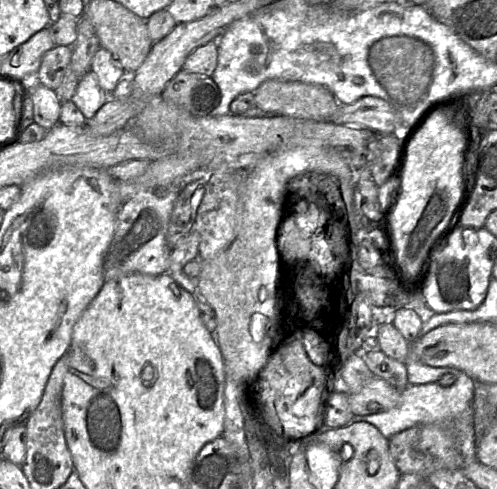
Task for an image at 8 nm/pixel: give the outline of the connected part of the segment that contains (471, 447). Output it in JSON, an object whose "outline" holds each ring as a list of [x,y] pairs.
{"outline":[[[457,372],[457,377],[459,377],[459,379],[456,379],[457,383],[454,382],[450,387],[442,387],[438,383],[408,385],[405,390],[401,391],[400,402],[391,410],[354,417],[353,421],[373,425],[386,439],[390,439],[393,435],[416,425],[447,423],[453,436],[459,442],[460,450],[467,460],[467,464],[478,461],[472,408],[475,380],[463,372]]]}

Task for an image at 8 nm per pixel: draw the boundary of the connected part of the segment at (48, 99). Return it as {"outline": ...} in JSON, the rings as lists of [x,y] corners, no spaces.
{"outline":[[[33,80],[27,81],[27,98],[33,101],[34,121],[47,131],[60,124],[61,102],[54,90],[43,85],[34,83]]]}

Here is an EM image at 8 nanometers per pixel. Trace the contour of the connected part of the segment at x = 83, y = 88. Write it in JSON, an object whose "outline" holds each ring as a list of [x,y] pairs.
{"outline":[[[90,70],[80,79],[71,101],[82,112],[85,119],[90,120],[108,101],[109,96],[100,87],[96,74]]]}

